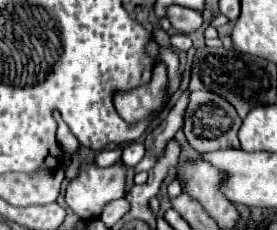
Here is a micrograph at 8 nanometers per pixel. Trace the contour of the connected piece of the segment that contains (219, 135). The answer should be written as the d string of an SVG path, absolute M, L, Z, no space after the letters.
M195 91L189 95L189 105L185 109L185 125L183 125L183 131L185 131L185 137L187 137L187 143L199 151L199 153L205 153L205 151L217 151L217 149L237 149L239 147L239 139L237 139L237 131L241 127L241 117L237 115L235 107L221 99L219 95L213 95L211 91Z

